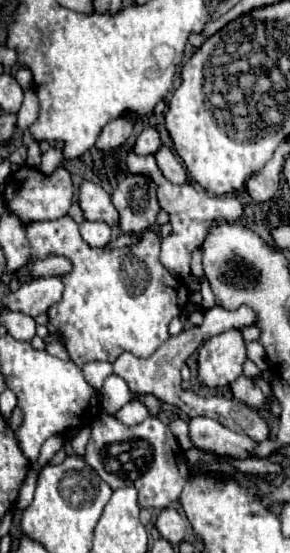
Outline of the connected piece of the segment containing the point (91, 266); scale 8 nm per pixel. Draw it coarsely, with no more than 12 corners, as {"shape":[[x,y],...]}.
{"shape":[[71,216],[27,226],[73,262],[49,322],[83,366],[151,356],[189,302],[159,236],[99,254]]}

